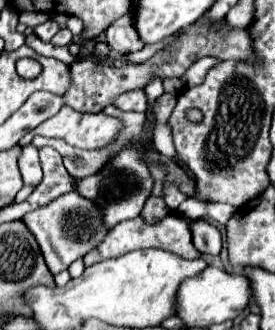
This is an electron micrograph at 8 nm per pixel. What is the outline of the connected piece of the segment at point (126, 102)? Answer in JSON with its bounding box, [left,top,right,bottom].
[112,91,148,112]

